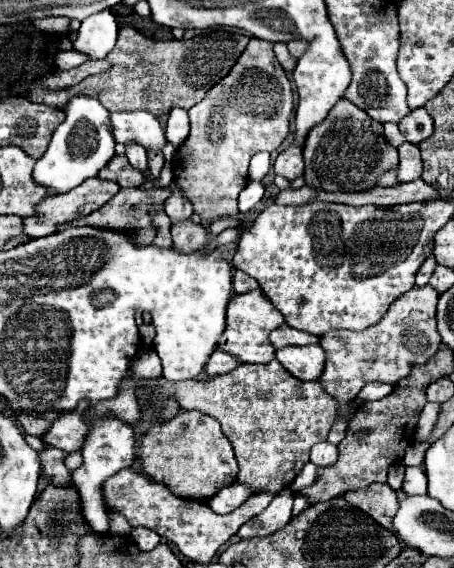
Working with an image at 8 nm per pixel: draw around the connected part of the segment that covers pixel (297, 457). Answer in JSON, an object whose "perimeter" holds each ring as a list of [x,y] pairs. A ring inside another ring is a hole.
{"perimeter":[[[271,360],[269,364],[241,364],[227,374],[207,380],[167,382],[161,378],[161,390],[173,396],[183,410],[199,410],[221,422],[221,430],[231,440],[239,462],[237,480],[253,486],[253,492],[281,492],[281,488],[287,488],[309,462],[309,450],[327,440],[331,424],[337,416],[337,400],[331,398],[319,382],[303,382],[291,376],[277,360]]]}

